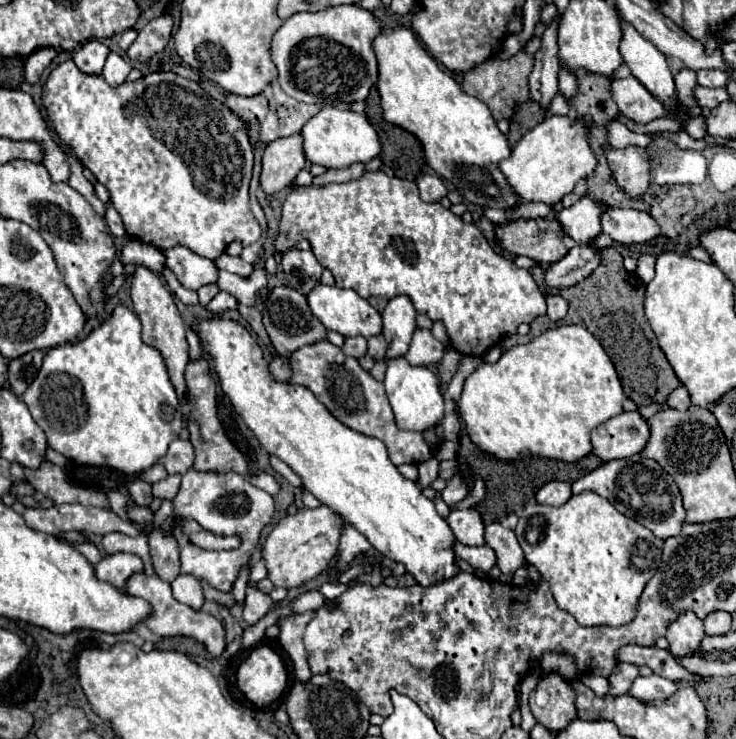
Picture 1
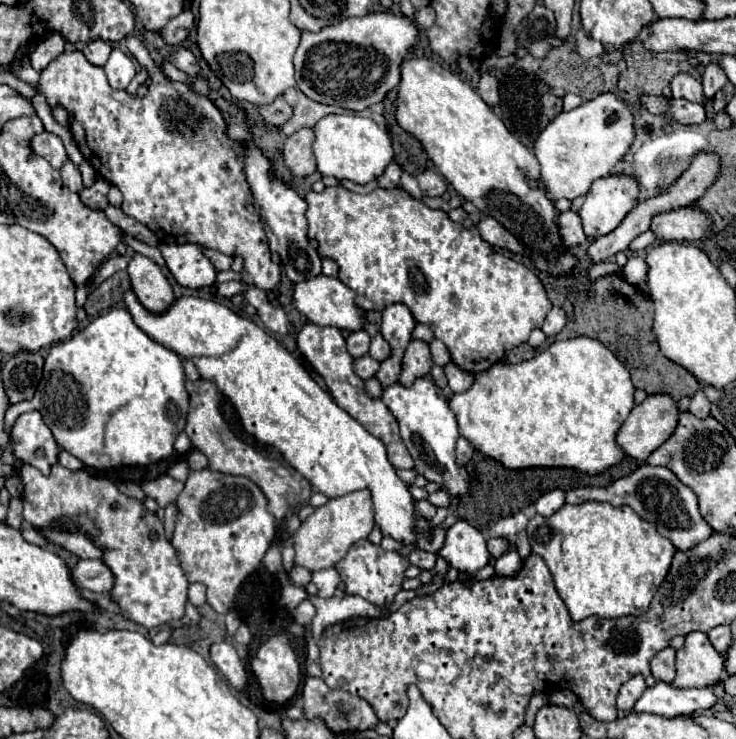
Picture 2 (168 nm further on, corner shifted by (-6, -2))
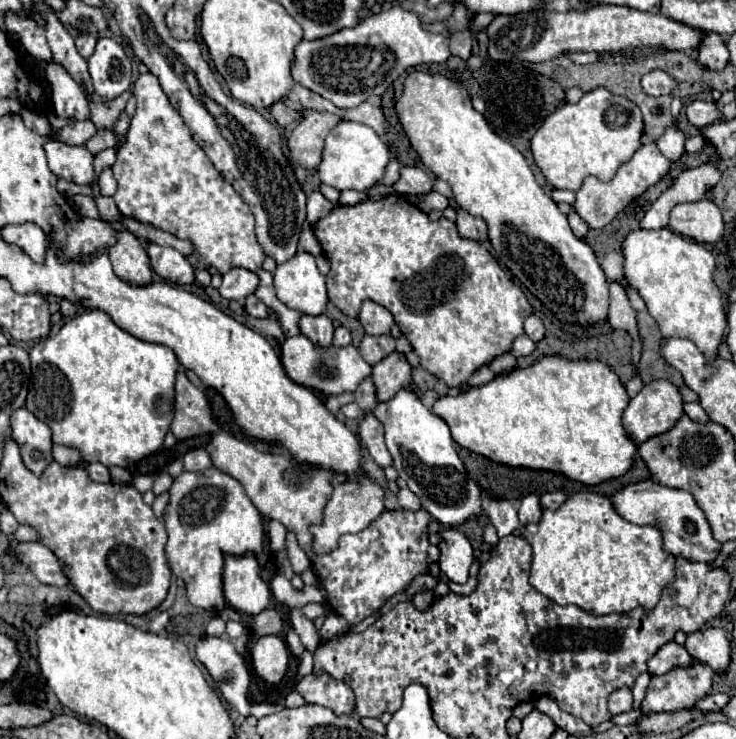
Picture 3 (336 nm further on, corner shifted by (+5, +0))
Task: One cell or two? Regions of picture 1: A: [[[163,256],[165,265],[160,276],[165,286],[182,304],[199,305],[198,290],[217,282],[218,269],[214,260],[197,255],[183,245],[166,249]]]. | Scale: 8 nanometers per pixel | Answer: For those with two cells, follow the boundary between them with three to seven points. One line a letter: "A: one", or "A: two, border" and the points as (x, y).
A: two, border (165, 264), (183, 286), (197, 291)

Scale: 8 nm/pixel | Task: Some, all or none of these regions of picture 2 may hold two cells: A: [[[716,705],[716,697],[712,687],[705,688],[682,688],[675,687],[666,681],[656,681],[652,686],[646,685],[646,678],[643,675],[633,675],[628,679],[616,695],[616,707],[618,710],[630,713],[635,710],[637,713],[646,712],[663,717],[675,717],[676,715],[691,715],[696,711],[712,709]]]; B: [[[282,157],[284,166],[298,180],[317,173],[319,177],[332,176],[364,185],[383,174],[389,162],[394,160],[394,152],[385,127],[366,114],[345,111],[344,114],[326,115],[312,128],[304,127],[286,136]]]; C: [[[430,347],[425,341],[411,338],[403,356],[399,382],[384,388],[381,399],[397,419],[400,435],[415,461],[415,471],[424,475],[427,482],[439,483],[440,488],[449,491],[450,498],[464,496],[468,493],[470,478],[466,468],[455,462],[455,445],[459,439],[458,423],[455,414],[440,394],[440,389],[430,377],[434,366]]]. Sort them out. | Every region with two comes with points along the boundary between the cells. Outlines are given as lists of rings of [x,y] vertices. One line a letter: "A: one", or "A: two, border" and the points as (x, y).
A: two, border (647, 686), (635, 700), (632, 706), (633, 709)
B: two, border (312, 128), (314, 138), (311, 143), (311, 150), (315, 159), (316, 172)
C: two, border (428, 375), (419, 376), (408, 386), (399, 382)

